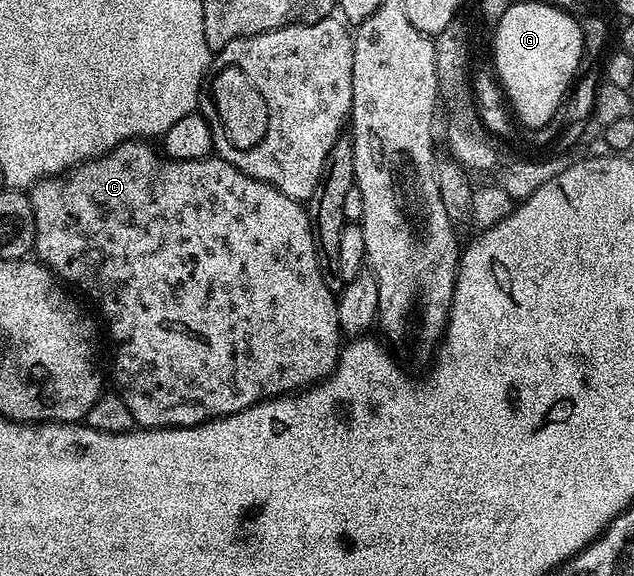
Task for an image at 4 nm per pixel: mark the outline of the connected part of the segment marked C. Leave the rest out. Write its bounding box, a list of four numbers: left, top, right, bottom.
[27,138,343,429]

